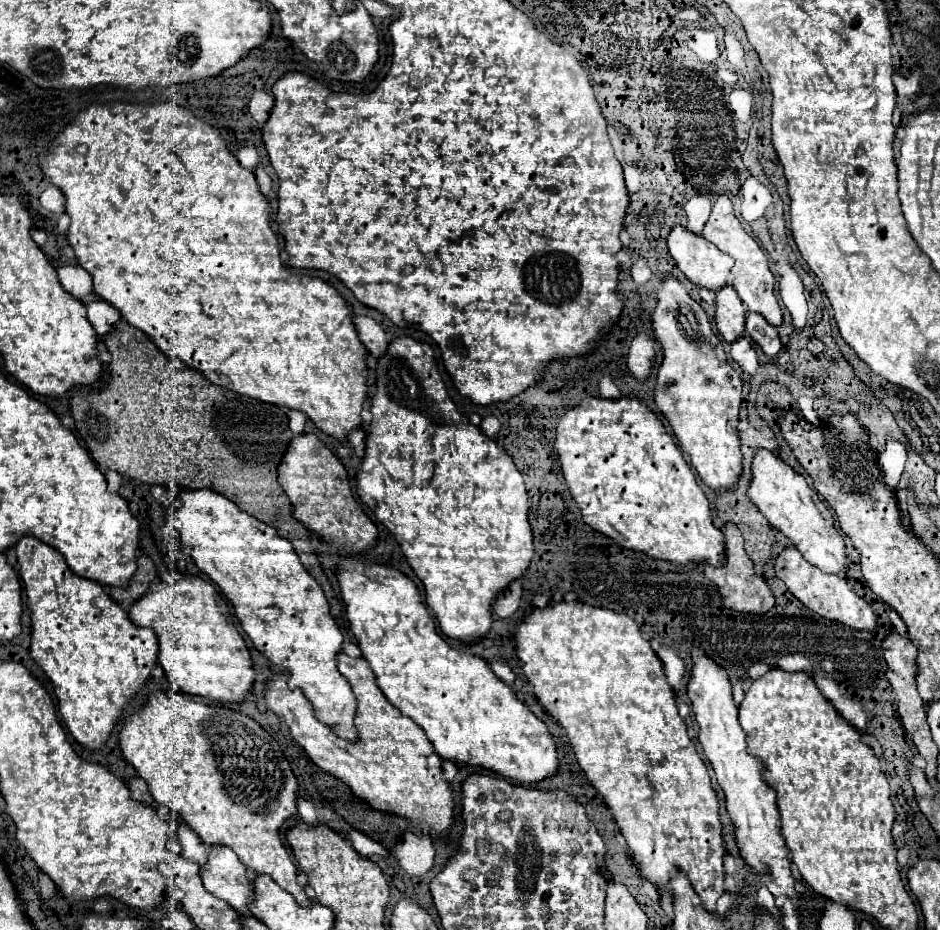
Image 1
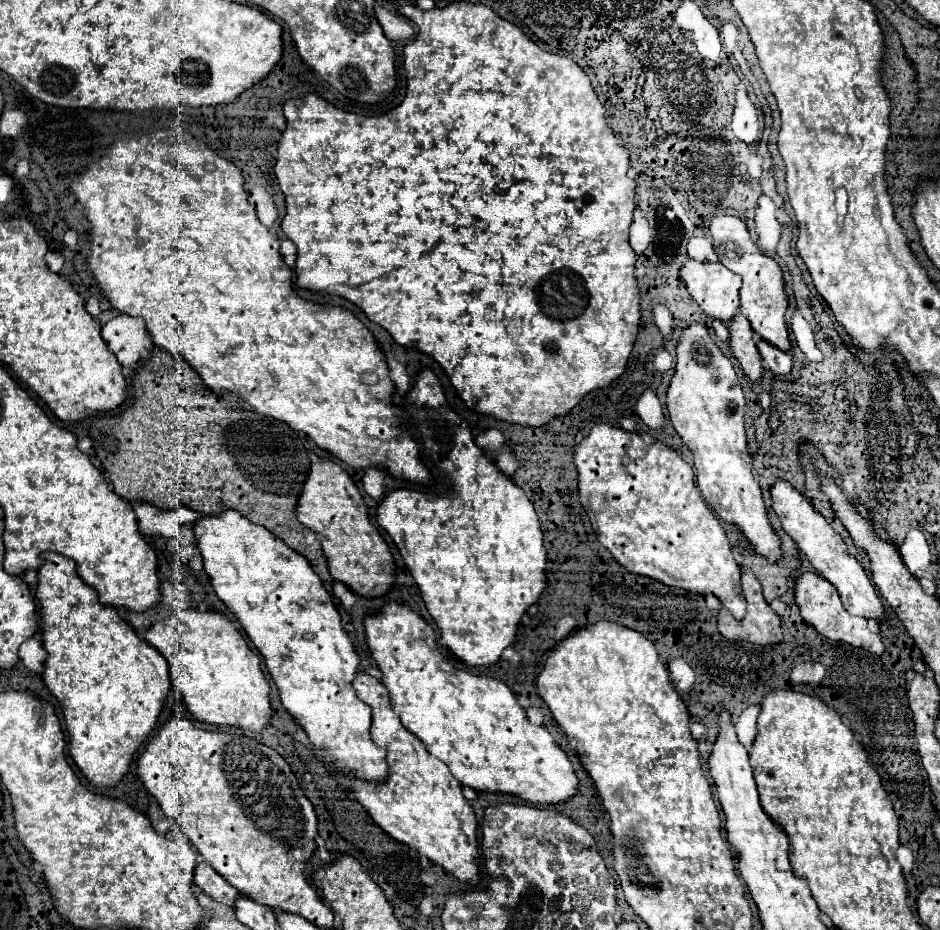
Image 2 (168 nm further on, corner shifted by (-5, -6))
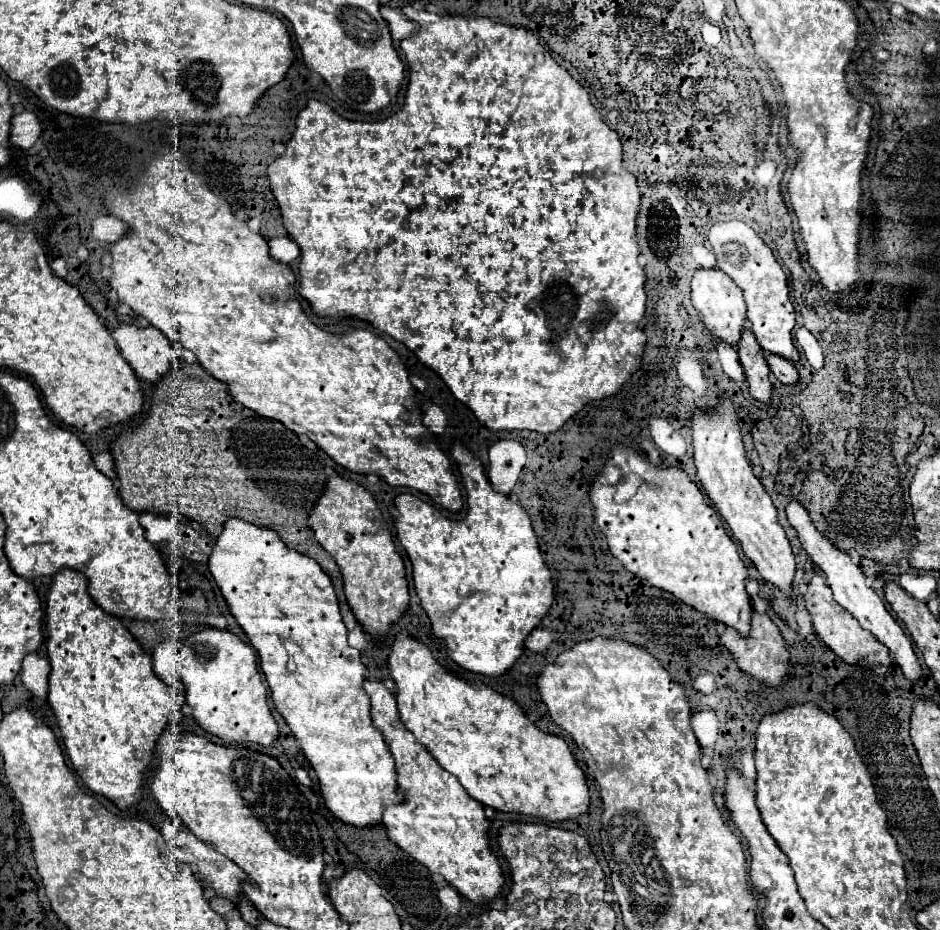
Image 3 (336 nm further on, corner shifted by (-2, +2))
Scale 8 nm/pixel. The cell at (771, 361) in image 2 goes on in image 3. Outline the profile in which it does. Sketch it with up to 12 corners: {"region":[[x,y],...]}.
{"region":[[766,352],[770,372],[782,384],[798,382],[790,360]]}

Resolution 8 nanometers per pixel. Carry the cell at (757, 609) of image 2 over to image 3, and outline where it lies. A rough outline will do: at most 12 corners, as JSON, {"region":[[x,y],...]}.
{"region":[[752,610],[750,632],[724,628],[740,670],[780,686],[788,648],[772,618]]}

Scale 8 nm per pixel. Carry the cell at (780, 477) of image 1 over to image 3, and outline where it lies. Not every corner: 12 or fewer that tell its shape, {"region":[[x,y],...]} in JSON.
{"region":[[798,500],[790,526],[836,600],[890,650],[904,676],[920,664],[860,566],[816,530]]}

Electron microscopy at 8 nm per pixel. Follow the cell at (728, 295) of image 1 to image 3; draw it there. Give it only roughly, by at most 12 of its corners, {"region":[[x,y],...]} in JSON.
{"region":[[748,328],[738,340],[748,392],[760,402],[772,396],[770,368]]}

